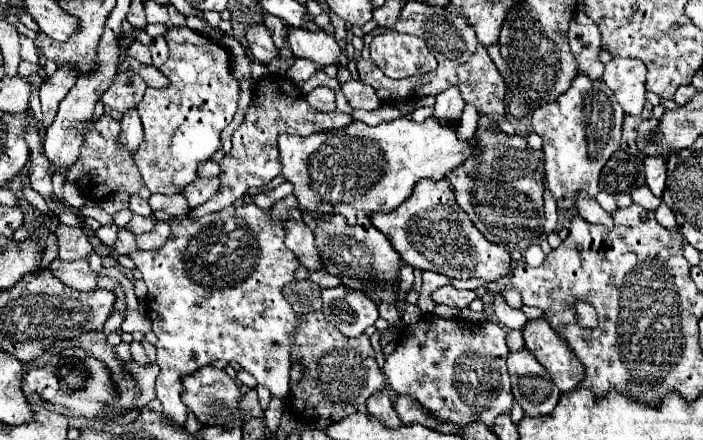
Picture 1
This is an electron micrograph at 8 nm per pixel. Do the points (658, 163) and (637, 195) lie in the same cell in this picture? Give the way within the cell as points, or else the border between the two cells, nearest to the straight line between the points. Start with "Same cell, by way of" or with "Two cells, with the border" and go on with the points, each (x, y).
Two cells, with the border (645, 183), (656, 196), (661, 197)

